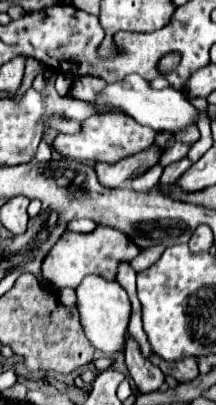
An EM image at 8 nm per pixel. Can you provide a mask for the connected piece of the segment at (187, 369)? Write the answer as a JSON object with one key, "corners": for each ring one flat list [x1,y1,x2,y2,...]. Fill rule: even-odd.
{"corners":[[151,355,151,361,165,373,165,375,171,375,175,377,179,383,185,383,185,381,193,381,197,375,199,375,199,367,197,367,197,359,183,359,183,361,165,361,157,355]]}

